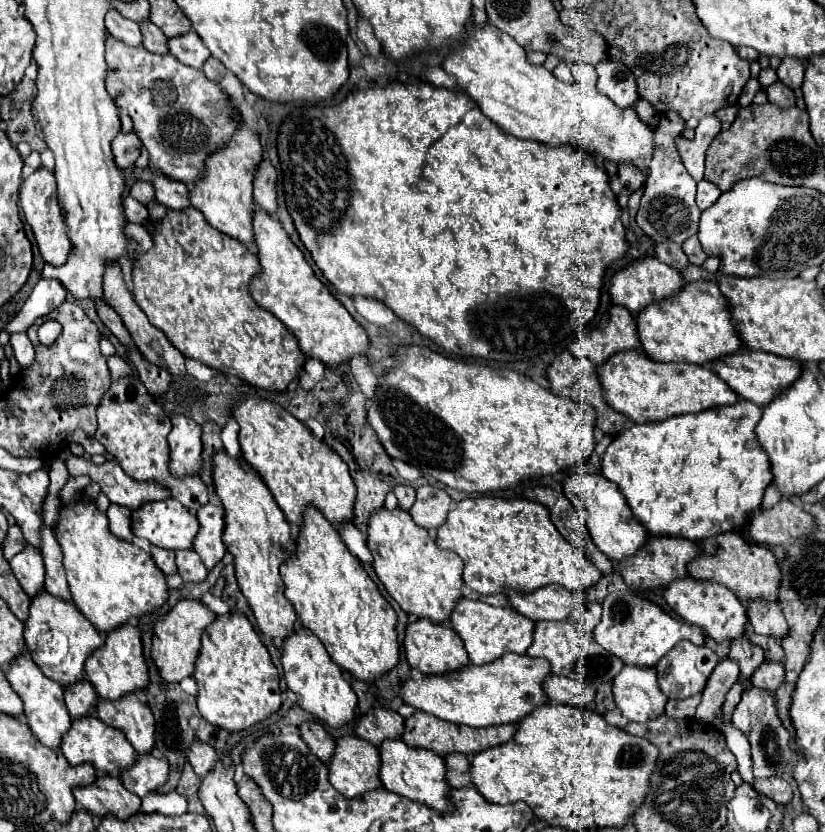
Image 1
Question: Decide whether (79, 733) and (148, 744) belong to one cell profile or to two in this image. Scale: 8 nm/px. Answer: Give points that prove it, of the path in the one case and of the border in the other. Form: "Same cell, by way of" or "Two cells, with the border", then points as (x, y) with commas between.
Two cells, with the border (94, 716), (102, 720), (104, 724), (121, 730), (128, 739), (128, 742), (134, 747), (137, 755)

